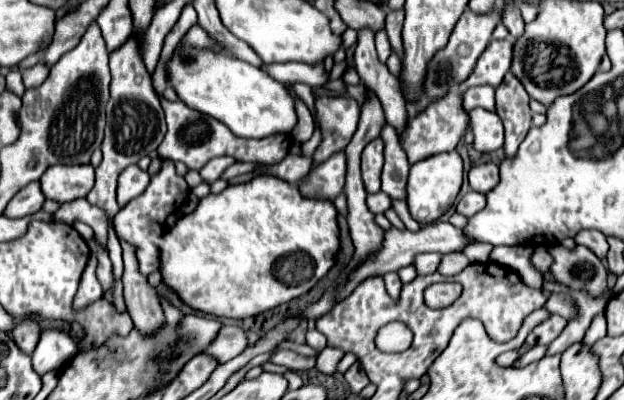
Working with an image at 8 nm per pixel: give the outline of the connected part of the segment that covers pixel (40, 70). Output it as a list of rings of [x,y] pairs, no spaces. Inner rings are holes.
[[[41,60],[41,62],[37,62],[33,68],[23,70],[21,74],[23,74],[23,84],[25,84],[25,88],[37,88],[37,86],[41,86],[41,82],[49,76],[49,66]]]

